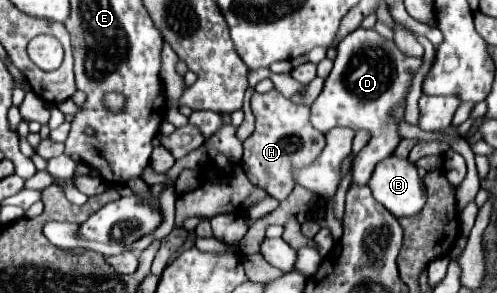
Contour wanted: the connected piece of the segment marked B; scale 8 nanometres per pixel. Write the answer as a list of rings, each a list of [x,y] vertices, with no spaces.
[[[390,155],[376,165],[368,187],[372,189],[374,199],[394,217],[412,217],[426,203],[424,183],[416,165],[396,155]]]

